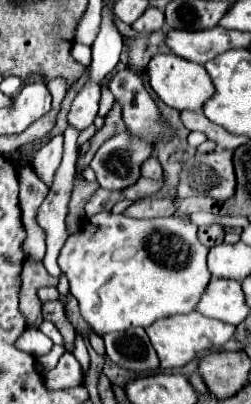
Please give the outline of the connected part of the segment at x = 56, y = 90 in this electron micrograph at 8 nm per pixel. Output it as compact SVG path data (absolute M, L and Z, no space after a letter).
M51 78L49 84L47 84L47 88L49 88L51 96L59 100L59 108L61 108L61 102L65 98L65 80L63 78Z

